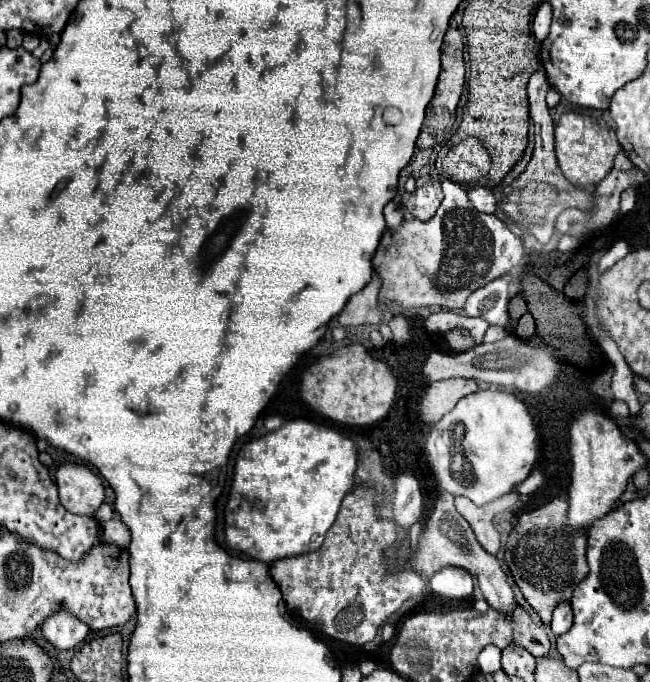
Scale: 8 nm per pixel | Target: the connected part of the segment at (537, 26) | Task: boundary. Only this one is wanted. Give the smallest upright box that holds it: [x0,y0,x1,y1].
[534,2,552,42]

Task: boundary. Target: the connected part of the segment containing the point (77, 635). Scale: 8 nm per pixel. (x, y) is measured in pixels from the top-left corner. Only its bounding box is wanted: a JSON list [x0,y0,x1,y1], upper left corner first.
[42,612,90,650]

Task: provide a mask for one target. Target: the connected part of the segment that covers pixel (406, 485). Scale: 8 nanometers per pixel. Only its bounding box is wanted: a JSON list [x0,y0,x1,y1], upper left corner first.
[394,474,422,530]

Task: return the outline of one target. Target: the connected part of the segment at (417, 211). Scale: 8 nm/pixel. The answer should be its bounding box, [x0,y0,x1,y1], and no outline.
[404,176,442,220]

